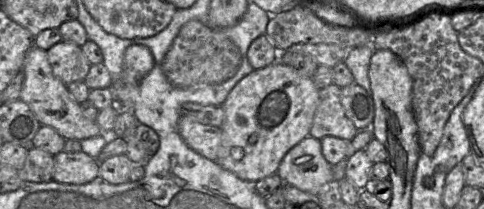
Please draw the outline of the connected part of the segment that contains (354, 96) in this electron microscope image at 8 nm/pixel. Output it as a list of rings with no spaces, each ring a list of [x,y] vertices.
[[[354,82],[341,88],[341,104],[358,130],[371,129],[375,115],[371,93]]]

